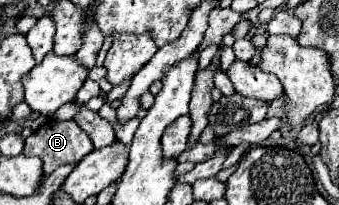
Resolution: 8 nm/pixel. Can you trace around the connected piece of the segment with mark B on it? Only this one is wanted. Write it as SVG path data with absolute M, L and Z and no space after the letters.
M47 121L25 139L23 155L37 155L43 161L45 175L51 175L61 165L77 163L91 149L95 149L91 143L91 137L75 121Z

